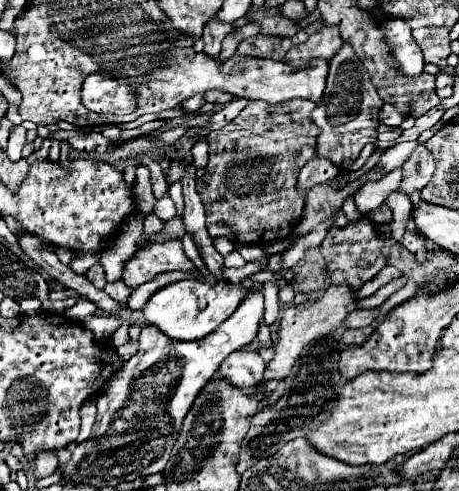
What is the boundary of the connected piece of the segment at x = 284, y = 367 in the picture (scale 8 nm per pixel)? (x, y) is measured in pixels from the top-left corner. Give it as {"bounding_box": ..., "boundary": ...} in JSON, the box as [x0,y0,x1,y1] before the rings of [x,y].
{"bounding_box":[265,285,357,381],"boundary":[[[331,285],[321,299],[317,299],[311,305],[305,307],[289,307],[283,313],[283,319],[279,321],[279,329],[277,329],[277,339],[273,341],[273,349],[275,349],[275,359],[269,363],[267,371],[265,371],[265,381],[269,379],[285,379],[291,373],[291,367],[295,363],[295,359],[299,357],[299,353],[303,351],[303,347],[307,343],[311,343],[313,339],[319,339],[321,335],[329,335],[333,331],[337,331],[341,327],[341,323],[345,321],[345,317],[349,313],[353,313],[357,309],[357,297],[355,297],[355,289],[351,289],[349,285]]]}

